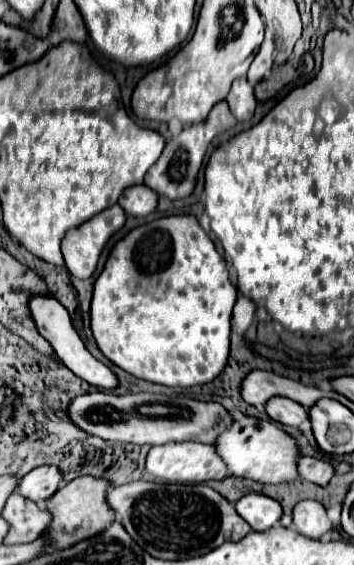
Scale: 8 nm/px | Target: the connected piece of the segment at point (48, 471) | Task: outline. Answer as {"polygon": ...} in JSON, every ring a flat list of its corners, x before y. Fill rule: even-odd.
{"polygon":[[39,466,35,470,31,470,29,474,25,474,19,484,17,484,17,492,23,498,29,498,37,504,43,504,47,498,51,498,61,482,61,474,55,466]]}

